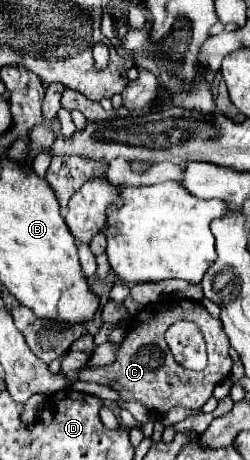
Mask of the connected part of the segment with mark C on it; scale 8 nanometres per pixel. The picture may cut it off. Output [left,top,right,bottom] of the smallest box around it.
[79,300,233,414]

